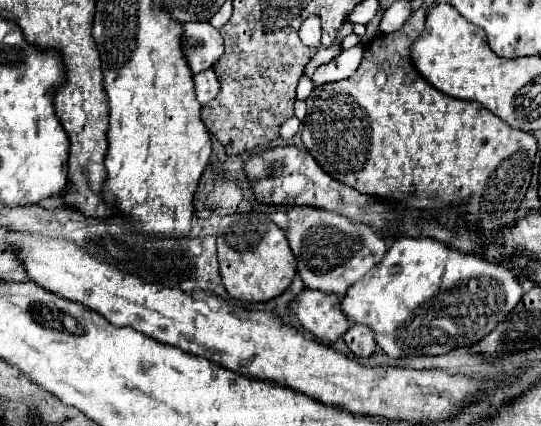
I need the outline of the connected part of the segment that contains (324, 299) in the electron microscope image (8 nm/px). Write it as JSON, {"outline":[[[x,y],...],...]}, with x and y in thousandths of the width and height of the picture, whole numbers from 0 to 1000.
{"outline":[[[562,678],[536,721],[555,763],[595,800],[621,800],[647,772],[643,749],[628,739],[628,702],[621,692]]]}

